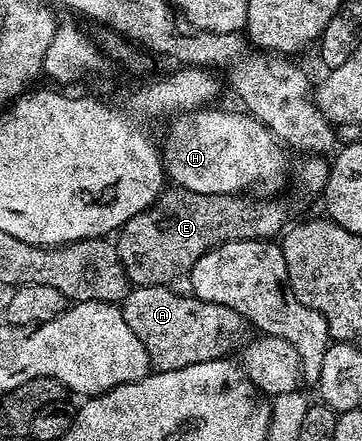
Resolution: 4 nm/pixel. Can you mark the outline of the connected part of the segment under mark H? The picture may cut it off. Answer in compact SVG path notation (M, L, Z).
M203 107L192 113L179 113L173 118L170 130L166 133L166 142L160 145L162 164L167 178L177 188L196 191L200 195L235 195L245 194L245 189L258 189L263 198L270 199L273 193L278 193L286 185L286 157L282 154L283 146L265 127L245 111L229 113L219 107Z

